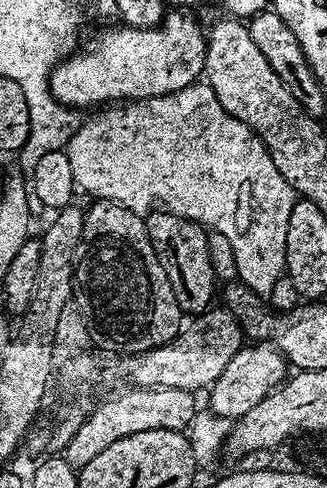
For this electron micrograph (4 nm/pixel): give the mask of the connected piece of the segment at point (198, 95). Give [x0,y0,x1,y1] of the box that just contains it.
[67,83,295,295]

